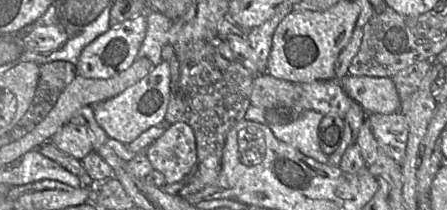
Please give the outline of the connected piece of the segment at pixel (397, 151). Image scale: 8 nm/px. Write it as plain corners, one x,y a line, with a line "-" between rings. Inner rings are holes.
399,111
390,114
368,114
366,112
364,114
387,155
398,164
402,164
406,156
409,137
409,125
405,115

